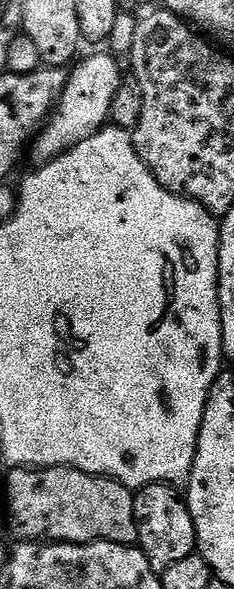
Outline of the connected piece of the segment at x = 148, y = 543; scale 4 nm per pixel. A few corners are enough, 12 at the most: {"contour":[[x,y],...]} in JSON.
{"contour":[[174,485],[135,494],[138,545],[156,571],[196,553],[195,521]]}

